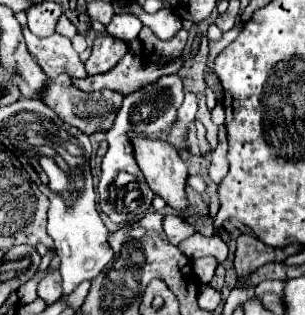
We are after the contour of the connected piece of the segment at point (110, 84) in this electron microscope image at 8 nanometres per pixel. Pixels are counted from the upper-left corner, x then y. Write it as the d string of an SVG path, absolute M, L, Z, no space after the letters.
M130 52L116 64L116 68L94 74L86 78L72 78L72 84L80 90L94 92L94 90L114 90L122 96L130 96L138 88L144 88L150 82L156 82L162 74L172 74L180 68L180 60L164 62L164 64L147 63L138 56L132 56Z

